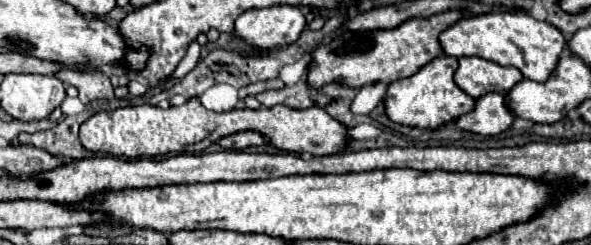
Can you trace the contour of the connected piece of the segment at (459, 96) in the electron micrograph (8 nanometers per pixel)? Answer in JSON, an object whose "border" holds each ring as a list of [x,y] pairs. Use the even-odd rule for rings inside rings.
{"border":[[[443,55],[443,57],[427,63],[427,67],[423,67],[413,77],[397,79],[397,81],[389,83],[387,99],[385,99],[385,109],[387,109],[389,119],[399,125],[435,131],[451,121],[457,121],[461,115],[473,111],[475,99],[469,97],[465,91],[461,91],[453,81],[457,65],[459,63],[455,57]]]}

